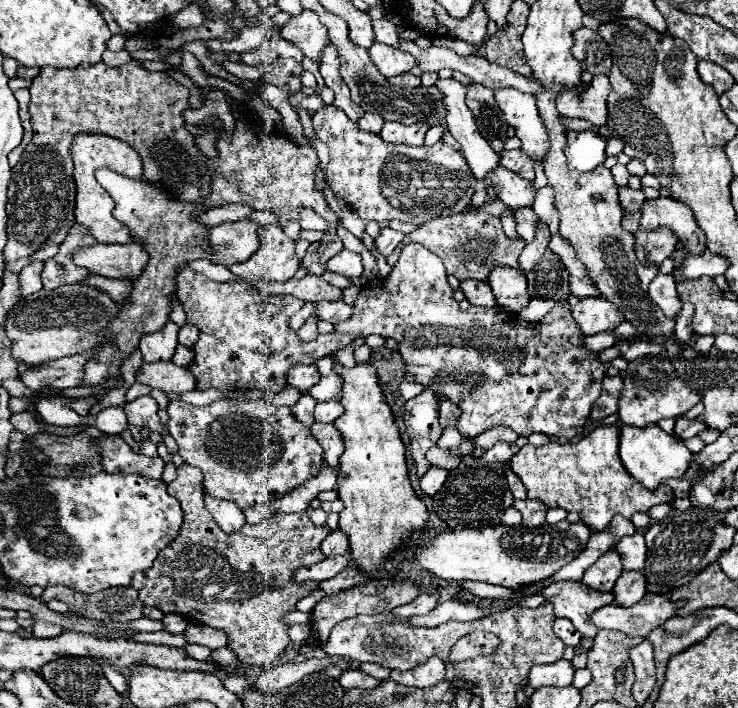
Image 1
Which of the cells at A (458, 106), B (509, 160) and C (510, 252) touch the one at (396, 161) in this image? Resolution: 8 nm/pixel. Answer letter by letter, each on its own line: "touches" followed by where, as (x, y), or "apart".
A: touches (468, 167)
B: apart
C: touches (443, 215)

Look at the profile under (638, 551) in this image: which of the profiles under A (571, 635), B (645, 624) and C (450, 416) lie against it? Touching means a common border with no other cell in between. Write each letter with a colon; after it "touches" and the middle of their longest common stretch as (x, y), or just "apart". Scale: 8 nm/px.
A: apart
B: apart
C: apart

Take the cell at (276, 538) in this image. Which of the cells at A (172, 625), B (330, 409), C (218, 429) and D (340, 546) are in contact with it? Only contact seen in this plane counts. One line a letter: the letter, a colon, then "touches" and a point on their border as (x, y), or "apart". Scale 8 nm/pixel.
A: touches (179, 614)
B: apart
C: touches (200, 473)
D: touches (321, 544)

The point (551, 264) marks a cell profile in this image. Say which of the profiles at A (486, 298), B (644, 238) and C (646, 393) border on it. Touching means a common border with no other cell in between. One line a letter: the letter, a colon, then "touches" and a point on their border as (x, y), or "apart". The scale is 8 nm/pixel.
A: apart
B: apart
C: apart

